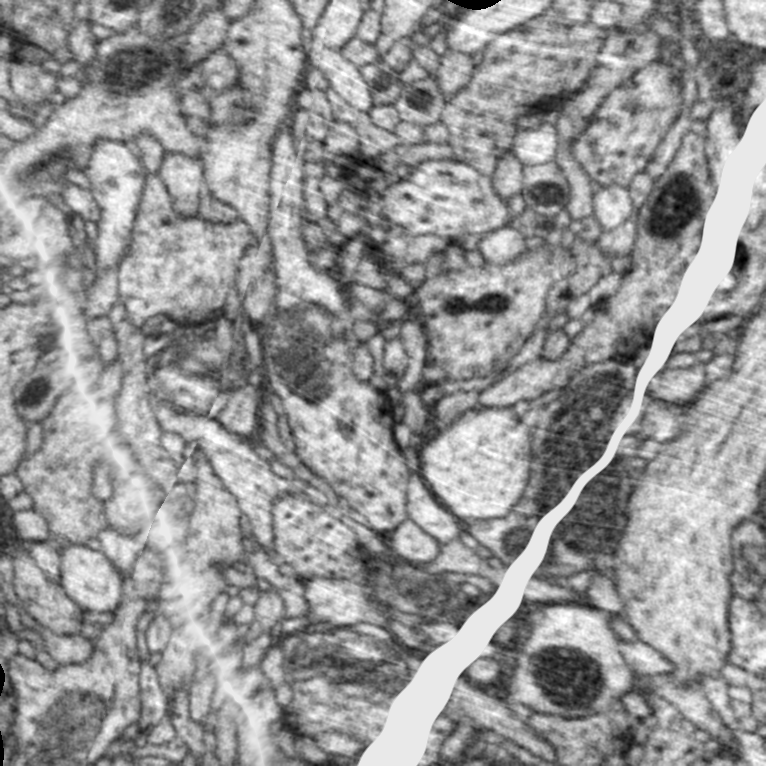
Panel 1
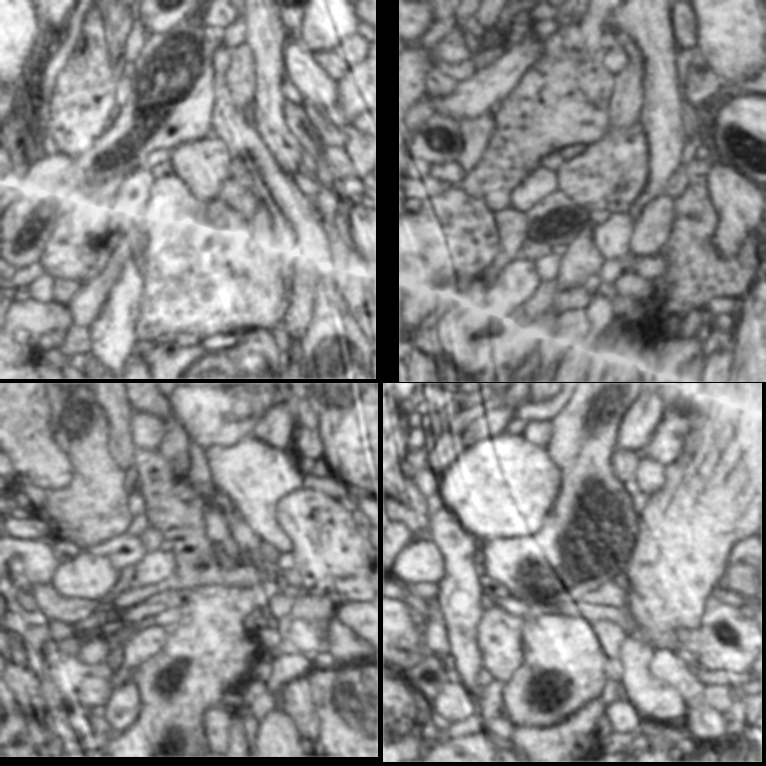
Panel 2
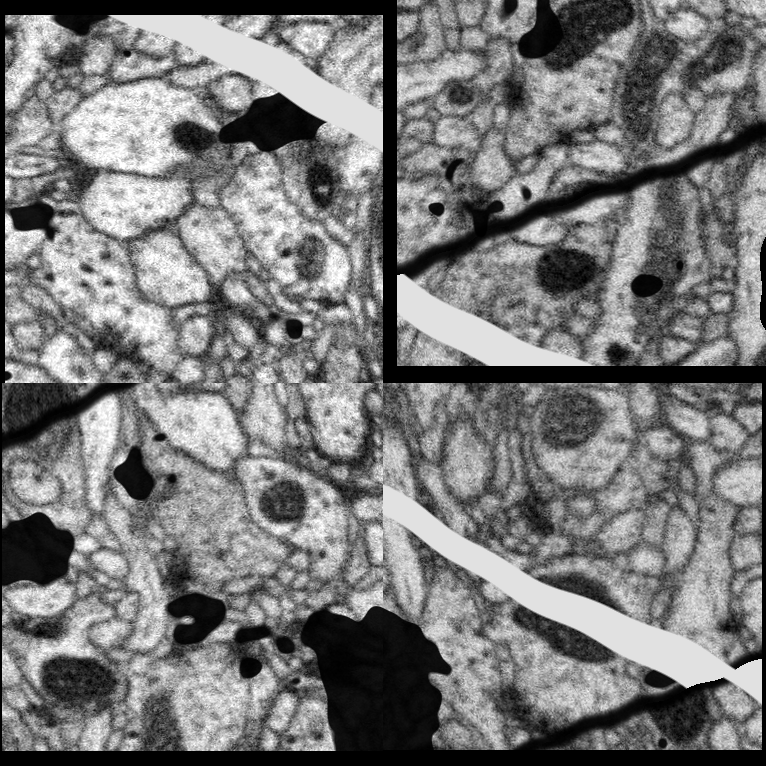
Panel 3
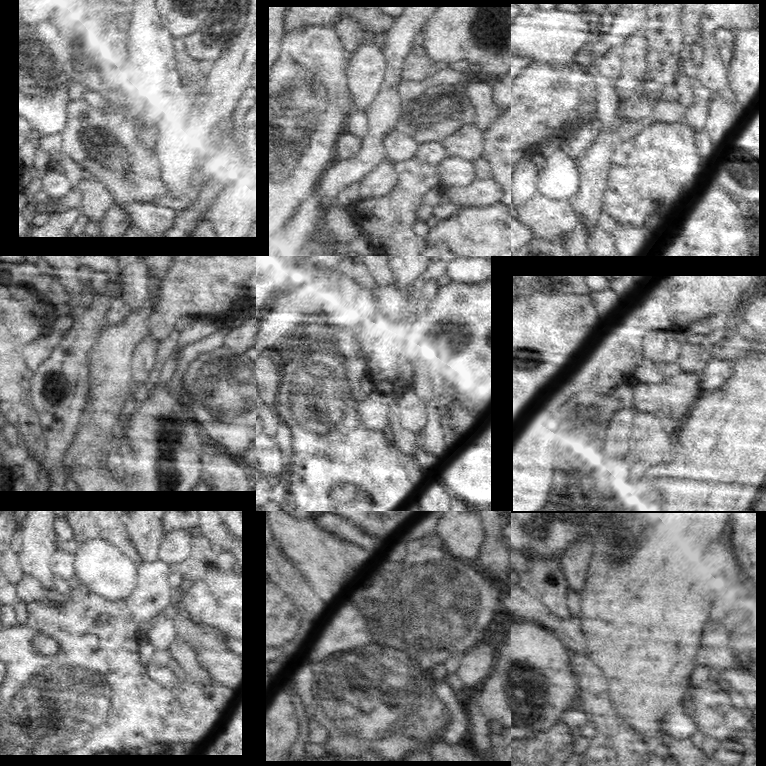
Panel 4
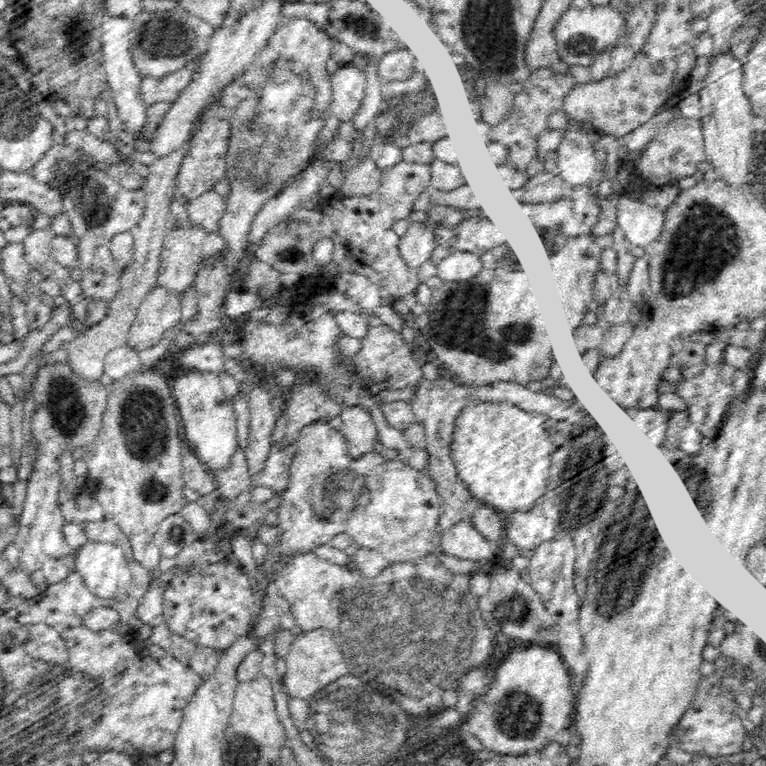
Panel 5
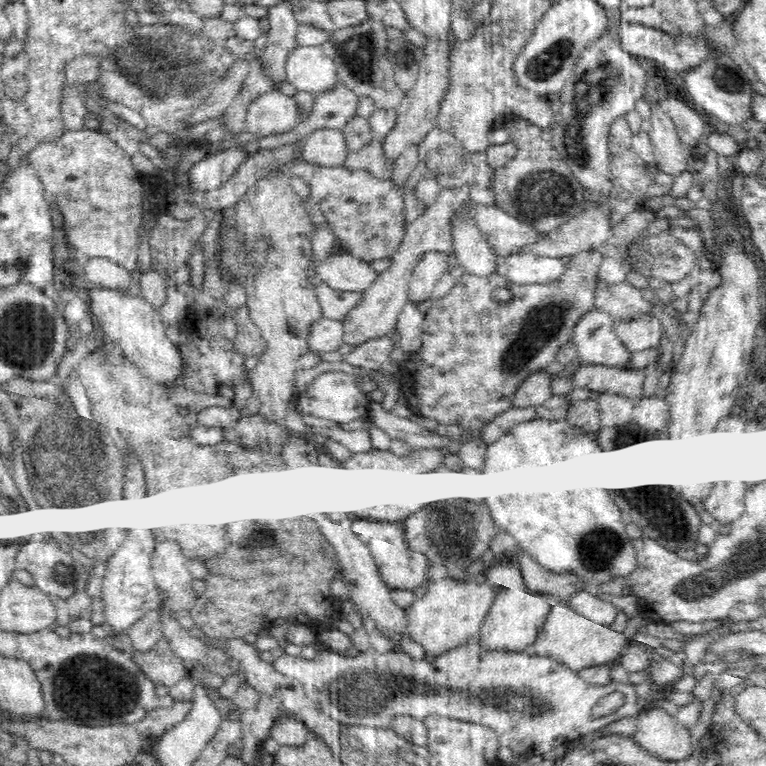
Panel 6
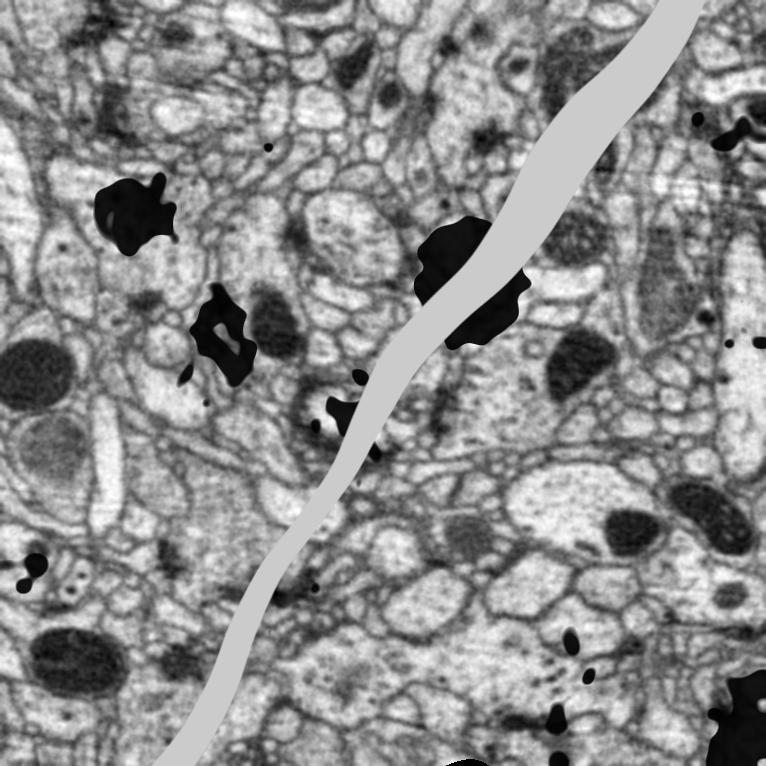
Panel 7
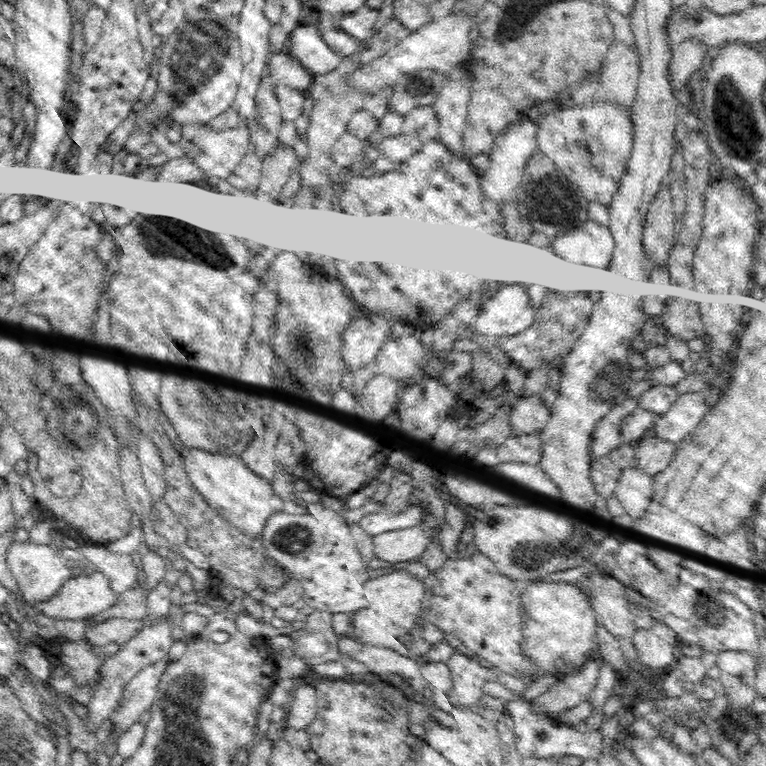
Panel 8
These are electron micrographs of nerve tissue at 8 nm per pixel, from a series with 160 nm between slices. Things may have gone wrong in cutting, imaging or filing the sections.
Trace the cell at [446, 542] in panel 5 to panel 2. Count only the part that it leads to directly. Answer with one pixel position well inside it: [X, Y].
[424, 562]

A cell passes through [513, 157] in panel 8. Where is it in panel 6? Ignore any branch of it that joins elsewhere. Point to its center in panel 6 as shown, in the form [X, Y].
[475, 255]

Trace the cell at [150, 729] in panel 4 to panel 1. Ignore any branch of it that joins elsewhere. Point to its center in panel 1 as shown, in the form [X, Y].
[71, 728]

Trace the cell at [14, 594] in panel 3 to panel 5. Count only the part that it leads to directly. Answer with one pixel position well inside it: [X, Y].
[105, 569]

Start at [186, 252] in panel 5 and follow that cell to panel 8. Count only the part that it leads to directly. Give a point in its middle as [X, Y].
[218, 152]

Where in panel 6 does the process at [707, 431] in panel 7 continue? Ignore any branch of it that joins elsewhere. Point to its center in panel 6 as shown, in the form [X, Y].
[595, 335]

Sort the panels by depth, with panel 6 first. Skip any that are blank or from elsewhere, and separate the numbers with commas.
6, 7, 3, 8, 2, 1, 4, 5

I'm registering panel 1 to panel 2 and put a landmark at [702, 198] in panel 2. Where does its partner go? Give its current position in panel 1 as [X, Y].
[693, 178]

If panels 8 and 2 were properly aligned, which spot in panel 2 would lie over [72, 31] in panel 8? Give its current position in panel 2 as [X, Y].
[41, 47]

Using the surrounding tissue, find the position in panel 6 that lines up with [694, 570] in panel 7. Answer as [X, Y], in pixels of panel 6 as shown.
[652, 573]

